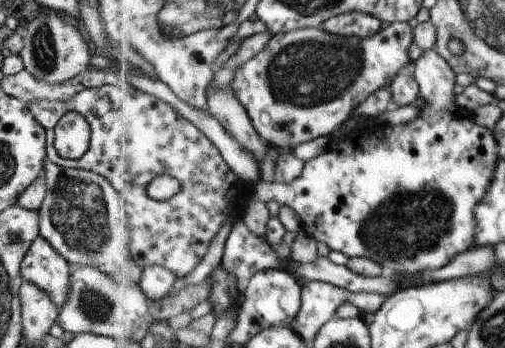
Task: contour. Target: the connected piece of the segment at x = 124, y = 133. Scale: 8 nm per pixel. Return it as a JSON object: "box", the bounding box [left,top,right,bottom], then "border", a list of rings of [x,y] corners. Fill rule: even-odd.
{"box":[27,85,252,278],"border":[[[104,85],[85,88],[69,98],[67,102],[31,100],[27,103],[30,114],[35,121],[44,128],[45,132],[45,158],[50,163],[65,169],[82,169],[104,177],[118,194],[118,198],[124,202],[129,200],[131,209],[140,206],[146,208],[148,204],[148,187],[159,176],[170,175],[181,182],[181,189],[176,196],[167,201],[154,202],[154,228],[146,230],[146,234],[134,234],[132,232],[131,250],[136,262],[143,268],[150,265],[160,265],[172,269],[178,278],[188,276],[206,256],[212,240],[220,232],[225,220],[232,214],[242,218],[244,208],[252,200],[250,189],[244,184],[232,169],[226,164],[220,150],[191,120],[183,117],[181,113],[160,100],[157,96],[142,92],[132,85]],[[66,111],[74,111],[83,116],[89,124],[89,143],[87,149],[80,158],[63,159],[53,147],[53,128],[58,119]]]}

